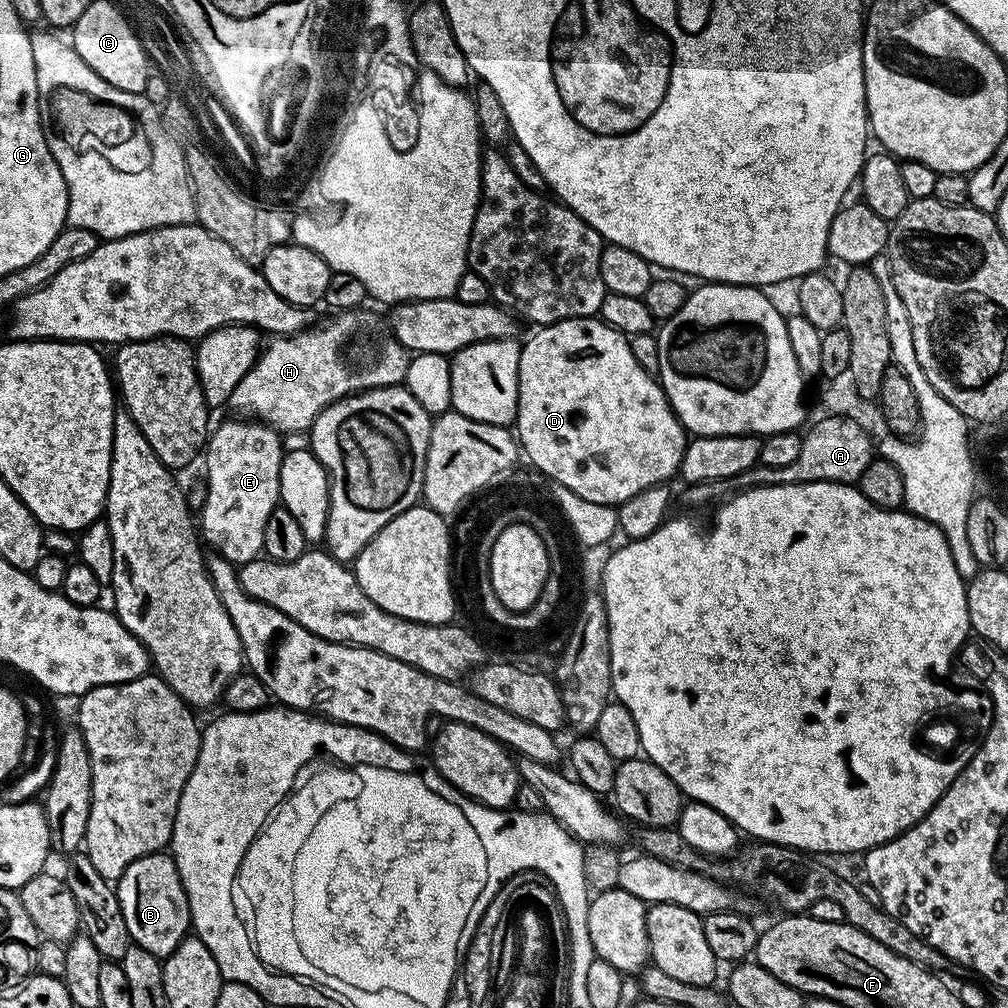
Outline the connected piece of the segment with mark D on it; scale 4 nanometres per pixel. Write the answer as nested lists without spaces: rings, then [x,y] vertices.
[[[579,316],[578,318],[570,318],[569,320],[559,320],[557,324],[545,324],[527,341],[523,341],[520,350],[520,361],[518,362],[518,410],[516,411],[516,418],[514,421],[514,432],[518,437],[519,447],[528,455],[527,463],[536,467],[538,470],[544,474],[553,485],[569,488],[574,494],[578,494],[582,498],[586,498],[586,502],[598,502],[599,504],[611,504],[613,506],[619,506],[622,502],[626,502],[626,498],[634,498],[634,494],[638,494],[642,490],[646,490],[650,486],[655,484],[663,484],[665,482],[671,481],[671,476],[675,477],[680,470],[680,463],[684,457],[684,445],[686,443],[686,429],[683,424],[681,424],[680,419],[676,417],[675,410],[670,406],[668,401],[668,396],[665,394],[664,389],[660,387],[659,379],[653,373],[642,370],[642,366],[638,366],[638,358],[634,358],[634,350],[632,349],[629,337],[625,336],[623,332],[614,330],[605,324],[603,320],[597,318],[596,316]]]

